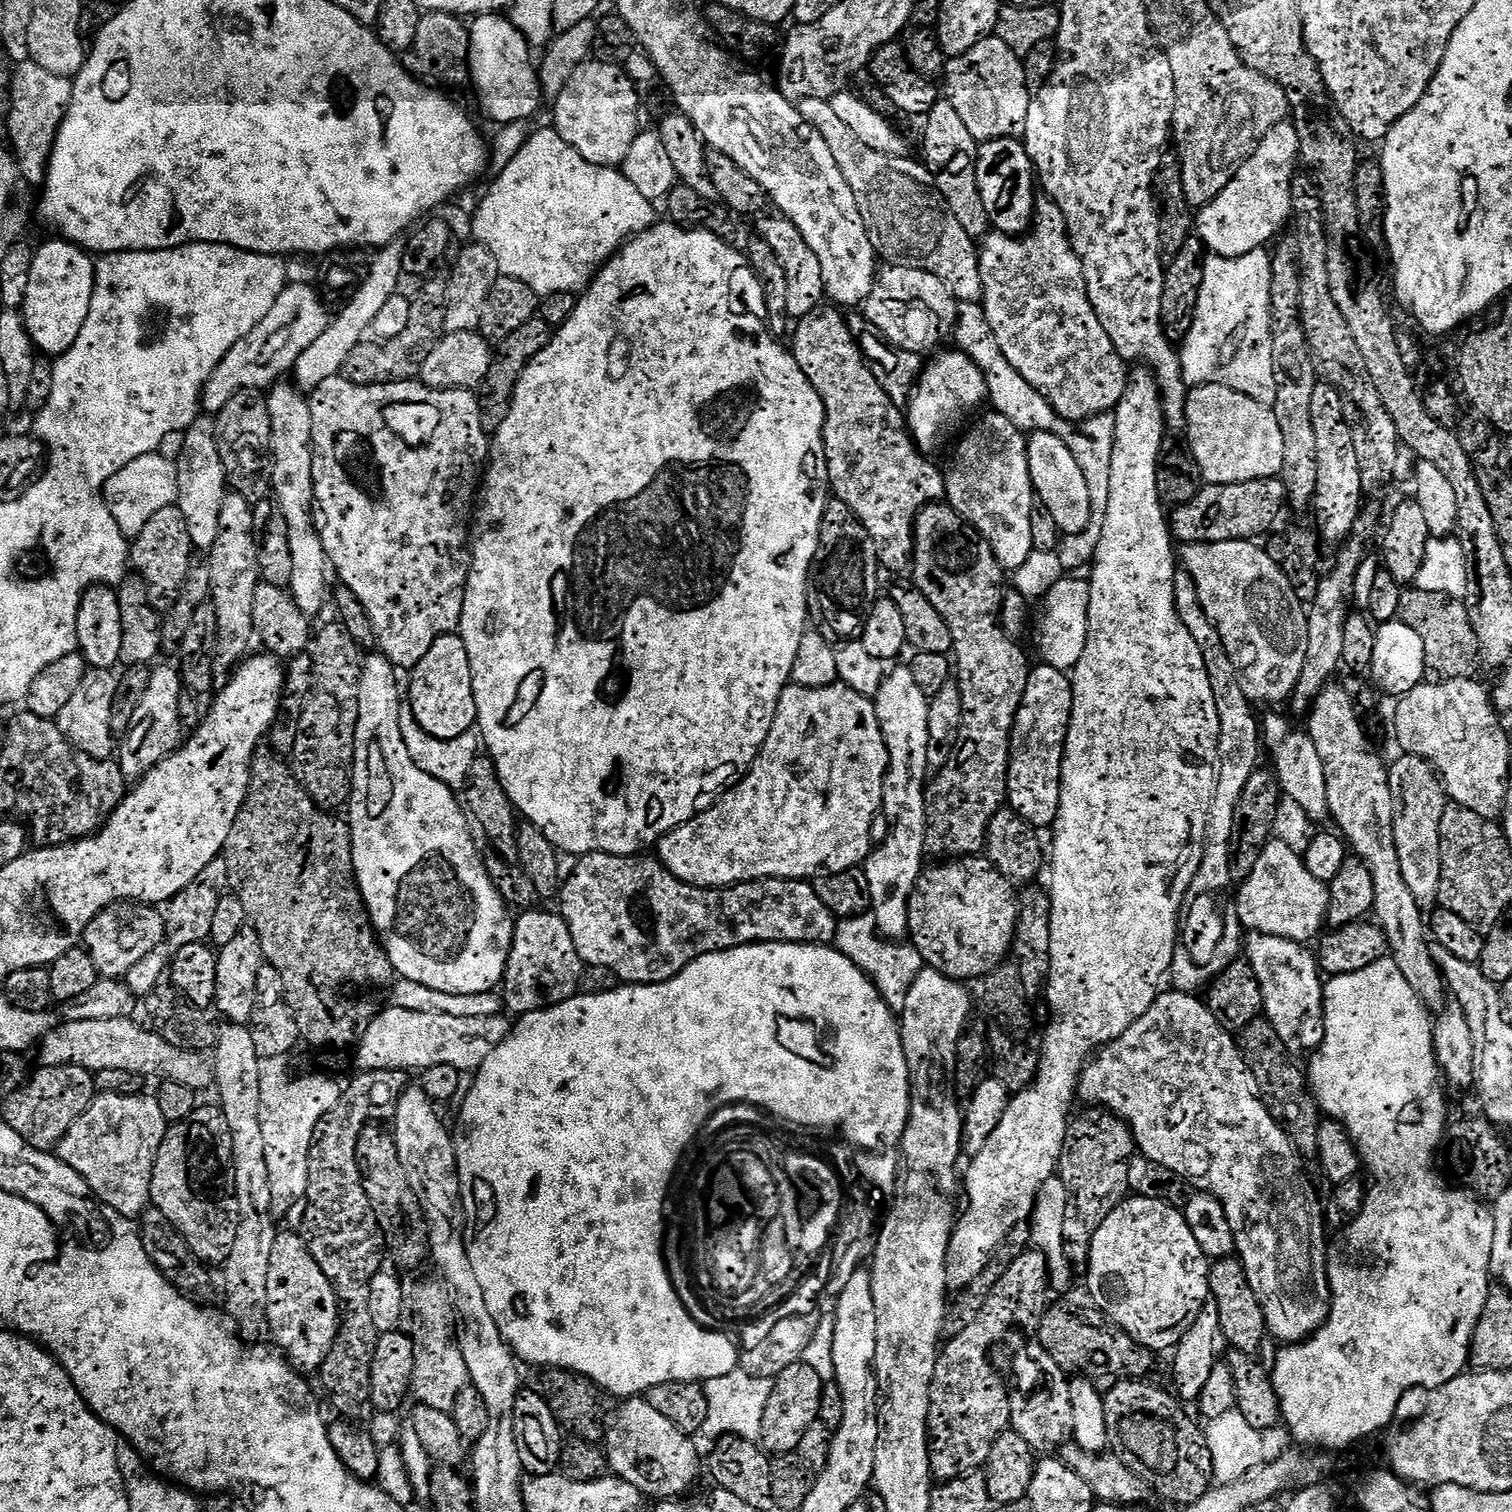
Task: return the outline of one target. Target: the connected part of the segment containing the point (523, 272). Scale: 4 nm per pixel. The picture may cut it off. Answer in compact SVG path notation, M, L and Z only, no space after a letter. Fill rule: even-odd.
M555 127L535 129L495 179L492 189L476 208L471 239L490 250L501 276L522 282L540 298L556 296L559 292L579 293L599 265L625 241L638 232L649 231L658 220L652 209L653 201L643 197L615 167L599 168L586 162L574 146L562 142Z

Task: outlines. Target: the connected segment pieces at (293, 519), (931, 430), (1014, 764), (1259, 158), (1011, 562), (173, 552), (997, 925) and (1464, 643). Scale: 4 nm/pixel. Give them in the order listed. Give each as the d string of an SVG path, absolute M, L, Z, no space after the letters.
M275 383L267 393L265 404L270 416L271 432L269 456L269 487L283 520L287 522L287 536L293 561L288 594L302 613L315 618L324 606L326 594L327 556L321 544L314 517L312 419L308 400L291 384Z
M951 351L942 353L929 364L927 361L926 367L919 373L920 381L917 379L911 389L912 401L908 400L906 404L906 427L916 447L924 454L932 454L928 452L942 447L948 439L951 441L961 431L960 423L986 400L983 373L963 352Z
M1041 663L1040 668L1033 667L1012 723L1012 743L1008 745L1008 787L1006 804L1019 814L1033 829L1051 829L1056 822L1060 805L1060 764L1064 760L1064 736L1068 732L1068 723L1072 717L1074 703L1074 685L1063 671Z
M1292 122L1275 124L1262 138L1262 142L1254 150L1254 154L1241 166L1232 177L1232 180L1211 202L1199 209L1194 220L1195 235L1200 235L1200 240L1214 256L1225 256L1226 258L1238 258L1242 254L1250 254L1254 250L1265 247L1276 236L1276 231L1287 222L1288 216L1293 215L1292 201L1294 199L1294 183L1292 174L1298 168L1298 157L1300 155L1300 139L1296 133L1296 125Z
M989 410L966 432L955 441L952 465L944 472L947 503L965 525L976 527L975 535L983 541L1001 569L1018 569L1033 551L1030 526L1034 493L1025 433L995 410Z
M175 506L158 510L158 514L154 514L154 518L150 518L150 522L146 522L146 526L142 526L142 530L131 541L131 567L140 571L140 576L144 579L143 587L148 594L148 603L157 612L163 614L171 607L188 576L192 552L194 553L194 545L188 537L187 526Z
M979 855L974 856L962 856L959 858L948 858L940 864L937 868L925 867L921 871L920 876L916 879L916 885L914 890L910 894L908 899L908 935L907 939L918 950L918 954L924 959L925 965L934 970L938 970L943 976L949 976L952 980L959 980L961 982L971 982L980 976L985 976L987 972L995 972L1001 967L1000 964L1005 959L1009 959L1012 951L1012 939L1016 933L1016 917L1018 915L1018 896L1014 889L1013 881L1007 880L1005 876L997 872L987 859L981 858Z
M1410 590L1401 591L1404 593L1402 593L1400 596L1400 612L1398 612L1398 618L1401 620L1401 622L1403 624L1405 624L1406 626L1410 626L1410 630L1414 630L1414 634L1418 634L1418 638L1422 638L1422 650L1424 651L1424 666L1425 666L1427 675L1429 677L1435 678L1437 681L1445 681L1445 680L1450 680L1450 679L1466 679L1468 677L1475 677L1477 675L1477 673L1476 673L1476 660L1477 660L1477 664L1478 664L1478 659L1481 657L1480 645L1478 643L1477 637L1475 636L1474 628L1470 624L1470 618L1468 617L1467 606L1465 604L1465 601L1463 599L1452 599L1449 596L1444 596L1442 593L1428 593L1428 592L1422 592L1419 590L1412 590L1412 592L1406 592L1406 591L1410 591Z

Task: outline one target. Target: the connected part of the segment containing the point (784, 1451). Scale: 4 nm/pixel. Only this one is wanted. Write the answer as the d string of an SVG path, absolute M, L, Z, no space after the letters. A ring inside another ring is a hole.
M788 1362L775 1373L774 1388L770 1393L770 1400L766 1403L765 1414L762 1416L759 1445L769 1457L788 1458L795 1453L798 1442L802 1442L802 1434L810 1430L812 1424L819 1418L819 1400L822 1396L825 1381L820 1380L818 1374L805 1362Z

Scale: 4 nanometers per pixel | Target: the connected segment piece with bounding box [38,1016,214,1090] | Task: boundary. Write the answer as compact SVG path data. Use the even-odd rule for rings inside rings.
M124 1016L108 1021L70 1021L61 1023L55 1030L45 1034L44 1039L38 1045L38 1051L40 1051L39 1063L46 1068L73 1064L74 1066L82 1066L87 1072L93 1074L102 1070L126 1070L127 1072L136 1073L137 1077L140 1078L152 1076L157 1072L161 1081L173 1080L193 1090L201 1090L200 1088L211 1089L214 1084L211 1063L201 1053L176 1049L170 1042L164 1041L159 1034L140 1028L135 1019L125 1018Z

